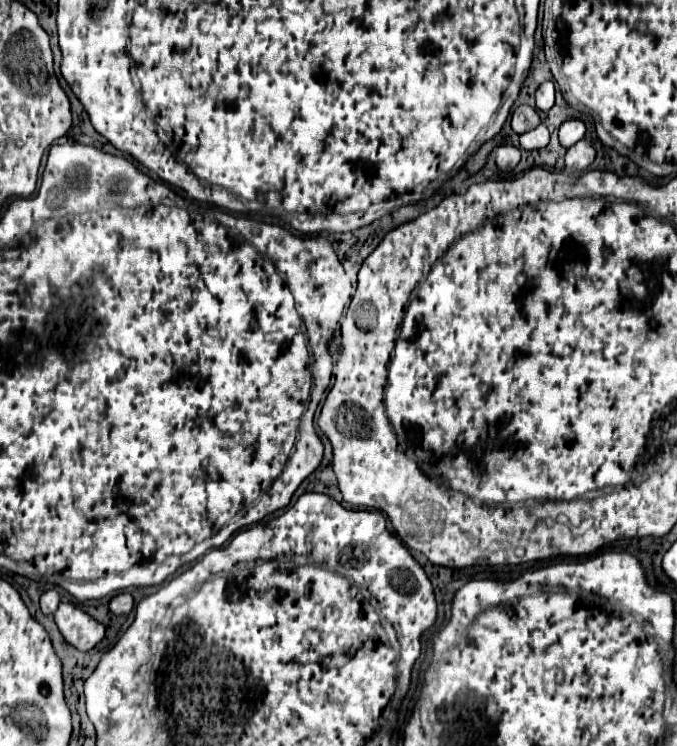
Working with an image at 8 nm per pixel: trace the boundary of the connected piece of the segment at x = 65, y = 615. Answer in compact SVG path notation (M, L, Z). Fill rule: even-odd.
M71 603L59 605L55 611L55 623L65 641L83 653L93 649L105 637L105 627Z

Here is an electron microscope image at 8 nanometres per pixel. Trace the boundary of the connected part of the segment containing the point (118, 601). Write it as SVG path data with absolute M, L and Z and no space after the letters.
M119 593L119 595L115 595L113 599L111 599L111 603L109 603L109 609L115 613L115 615L127 615L127 613L131 613L131 609L133 609L133 595L131 593Z

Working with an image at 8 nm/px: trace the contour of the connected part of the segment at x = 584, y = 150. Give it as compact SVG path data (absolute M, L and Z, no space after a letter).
M581 139L573 147L567 149L565 169L567 171L585 171L593 161L595 161L595 149L585 139Z

